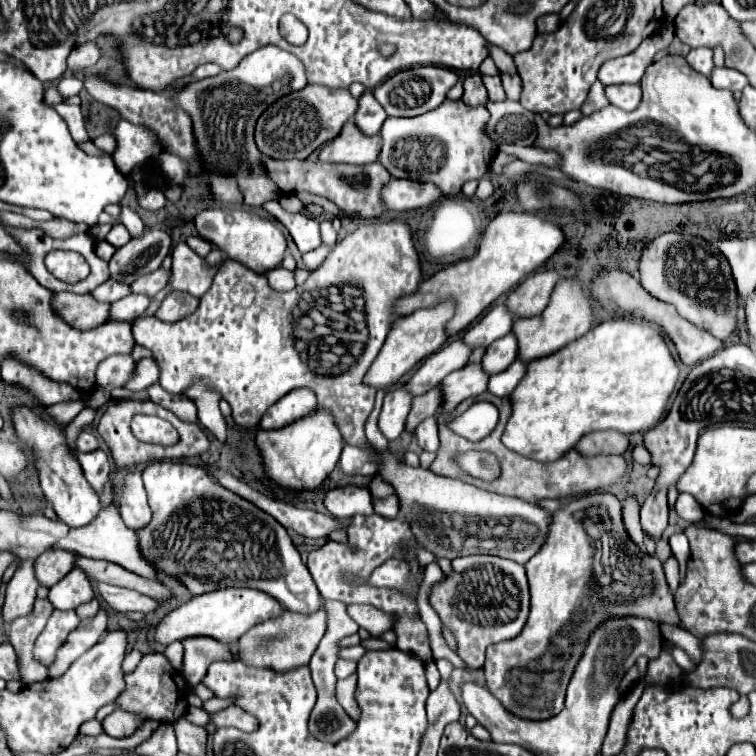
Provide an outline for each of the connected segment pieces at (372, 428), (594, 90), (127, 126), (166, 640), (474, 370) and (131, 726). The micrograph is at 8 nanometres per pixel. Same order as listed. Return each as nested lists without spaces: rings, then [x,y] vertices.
[[[380,389],[380,391],[377,391],[374,409],[368,417],[368,421],[365,425],[366,437],[376,450],[388,449],[388,440],[381,433],[377,425],[379,413],[381,412],[383,405],[384,395],[386,395],[386,393],[388,393],[388,389]]]
[[[596,81],[592,87],[590,87],[590,93],[588,93],[588,99],[584,101],[582,105],[582,113],[584,115],[590,115],[594,111],[600,111],[604,107],[608,107],[608,99],[604,97],[604,85],[600,81]]]
[[[120,119],[114,127],[114,137],[118,145],[112,157],[116,167],[124,175],[130,175],[134,167],[144,165],[146,161],[162,153],[158,137],[144,125],[136,125],[126,119]]]
[[[220,589],[204,595],[196,595],[184,605],[170,611],[156,627],[154,641],[160,645],[170,645],[174,641],[184,641],[188,637],[212,637],[222,643],[238,641],[252,625],[266,621],[272,613],[280,613],[282,605],[272,601],[266,593],[256,593],[254,589]]]
[[[470,363],[470,365],[450,373],[442,381],[442,395],[444,395],[442,413],[452,411],[466,397],[484,393],[488,389],[488,379],[490,377],[482,369],[482,363]]]
[[[120,709],[110,713],[102,721],[102,727],[110,737],[130,737],[134,733],[134,729],[140,725],[142,725],[142,721],[136,721],[136,717],[132,717],[132,713],[124,713]]]

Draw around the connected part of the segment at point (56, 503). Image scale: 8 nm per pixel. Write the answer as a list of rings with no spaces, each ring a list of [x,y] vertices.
[[[16,409],[12,419],[14,419],[14,427],[16,427],[20,441],[24,441],[24,445],[28,445],[28,449],[36,453],[40,485],[42,485],[44,497],[56,511],[58,519],[64,521],[68,527],[84,527],[92,523],[96,515],[102,511],[102,503],[96,497],[96,493],[92,493],[92,487],[88,485],[88,481],[84,481],[80,463],[66,449],[64,429],[60,429],[52,419],[42,417],[40,413],[34,413],[30,409]]]

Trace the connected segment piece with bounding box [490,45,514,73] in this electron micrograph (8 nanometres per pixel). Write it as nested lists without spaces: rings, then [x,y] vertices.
[[[490,45],[490,49],[492,49],[492,59],[496,61],[496,65],[498,65],[498,69],[504,73],[504,71],[514,71],[514,61],[512,61],[512,55],[508,55],[508,53],[504,53],[504,51],[500,51],[498,47],[494,47],[494,45]]]

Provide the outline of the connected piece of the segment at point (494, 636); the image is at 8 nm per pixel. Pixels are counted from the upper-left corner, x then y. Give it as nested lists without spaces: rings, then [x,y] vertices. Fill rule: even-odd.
[[[494,555],[456,557],[452,567],[454,575],[440,581],[440,585],[432,591],[432,607],[440,615],[442,623],[454,633],[462,661],[472,669],[480,669],[484,665],[486,647],[518,637],[528,621],[530,591],[526,571],[524,565]]]

